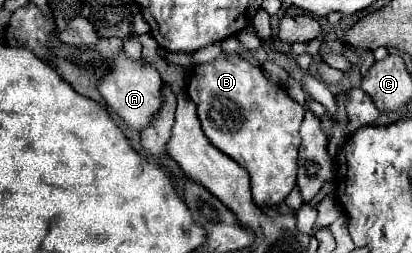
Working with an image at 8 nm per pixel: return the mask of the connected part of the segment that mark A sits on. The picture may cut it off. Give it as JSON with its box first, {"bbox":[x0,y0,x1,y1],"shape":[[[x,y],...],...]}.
{"bbox":[99,53,163,131],"shape":[[[121,53],[121,57],[117,57],[117,61],[113,61],[113,69],[99,81],[99,93],[103,95],[107,107],[117,113],[127,127],[141,131],[145,129],[153,117],[157,115],[157,111],[163,105],[163,81],[159,77],[159,73],[149,65],[149,63],[137,63],[131,61],[125,53]]]}

